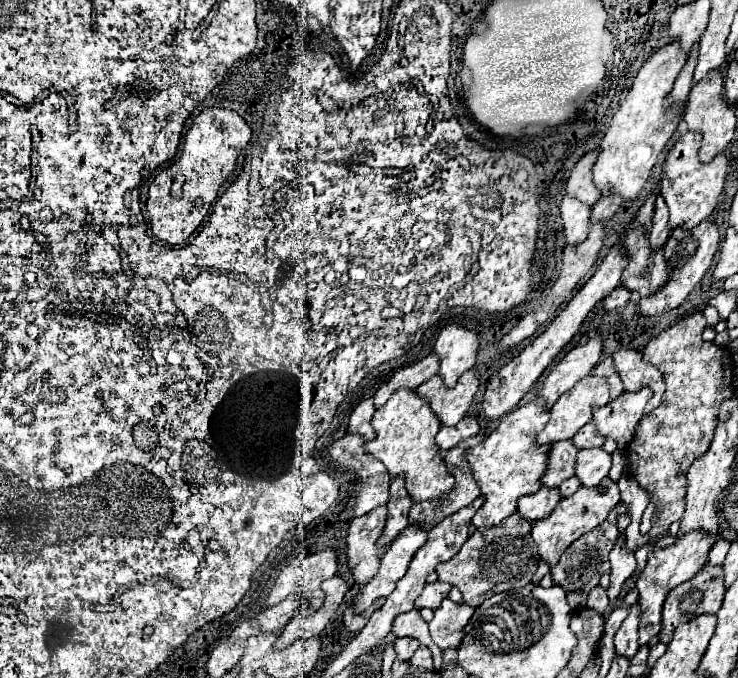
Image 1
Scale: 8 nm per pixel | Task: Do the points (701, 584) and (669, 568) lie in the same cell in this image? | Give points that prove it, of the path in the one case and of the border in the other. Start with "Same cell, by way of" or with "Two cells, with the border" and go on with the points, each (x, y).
Two cells, with the border (658, 636), (661, 631), (663, 606), (668, 593), (678, 587), (678, 585), (693, 579), (694, 575), (707, 564)

